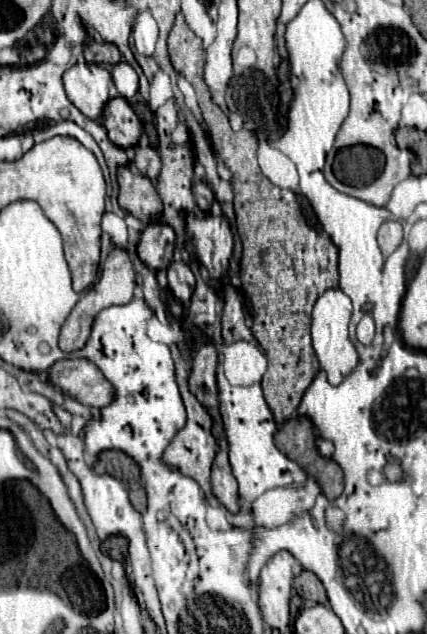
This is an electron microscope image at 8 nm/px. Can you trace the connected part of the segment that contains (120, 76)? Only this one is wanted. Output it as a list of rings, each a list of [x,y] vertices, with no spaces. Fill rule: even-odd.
[[[119,62],[113,66],[111,70],[117,94],[125,100],[131,100],[137,92],[139,92],[139,78],[135,74],[135,70],[127,64],[127,62]]]

